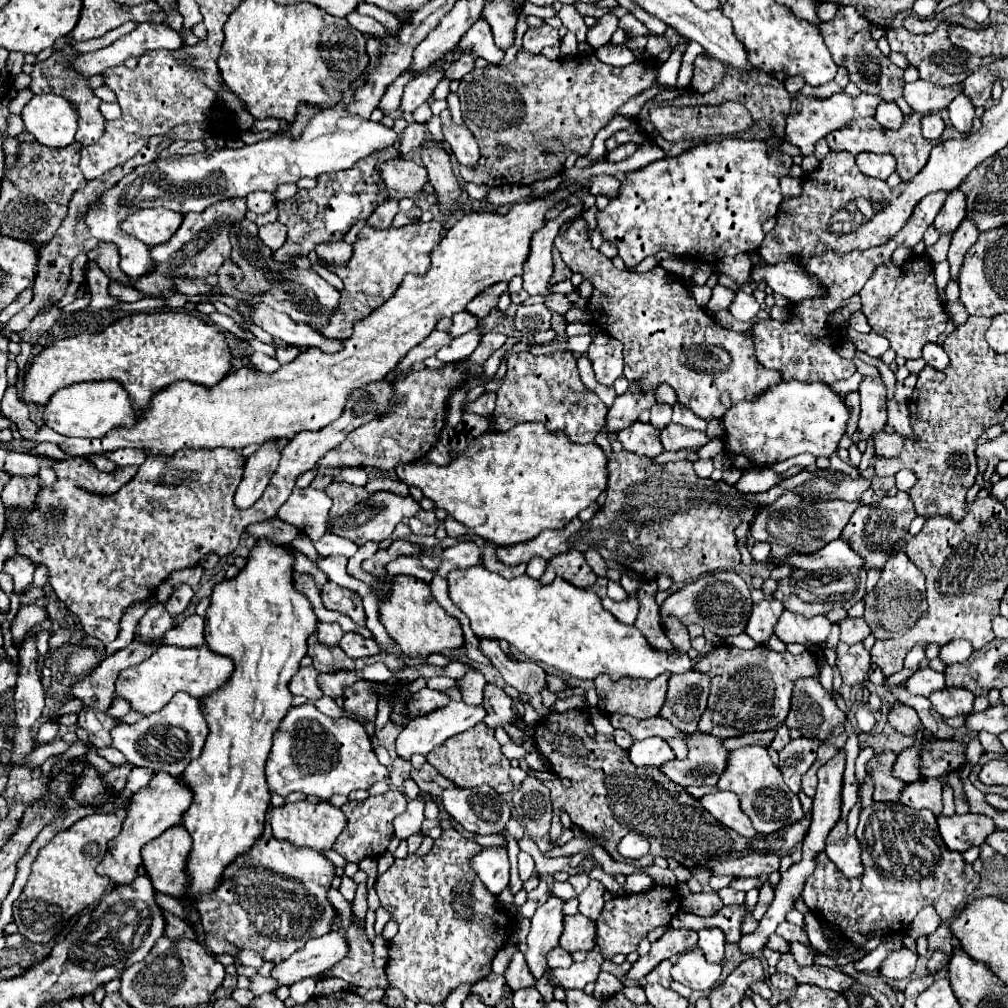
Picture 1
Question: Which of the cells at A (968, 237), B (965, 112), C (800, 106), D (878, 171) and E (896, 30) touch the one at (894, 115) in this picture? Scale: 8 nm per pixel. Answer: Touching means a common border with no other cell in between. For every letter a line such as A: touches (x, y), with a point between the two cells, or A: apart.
A: apart
B: apart
C: touches (876, 108)
D: apart
E: apart

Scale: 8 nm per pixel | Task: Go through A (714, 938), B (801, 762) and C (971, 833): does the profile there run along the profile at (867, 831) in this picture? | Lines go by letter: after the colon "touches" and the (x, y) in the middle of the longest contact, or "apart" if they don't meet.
A: apart
B: apart
C: touches (943, 840)

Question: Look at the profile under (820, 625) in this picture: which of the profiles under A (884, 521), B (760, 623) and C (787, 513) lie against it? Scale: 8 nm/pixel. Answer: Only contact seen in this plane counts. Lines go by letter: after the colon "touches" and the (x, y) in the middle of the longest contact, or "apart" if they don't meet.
A: apart
B: touches (776, 620)
C: apart

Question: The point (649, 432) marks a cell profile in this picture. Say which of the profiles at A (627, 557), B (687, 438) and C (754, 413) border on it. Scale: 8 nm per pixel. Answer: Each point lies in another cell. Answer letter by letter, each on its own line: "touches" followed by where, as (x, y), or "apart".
A: touches (638, 454)
B: touches (661, 441)
C: apart

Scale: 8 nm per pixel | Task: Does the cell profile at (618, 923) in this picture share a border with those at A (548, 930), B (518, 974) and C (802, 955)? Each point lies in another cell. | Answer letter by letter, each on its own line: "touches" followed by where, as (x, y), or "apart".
A: apart
B: apart
C: apart

